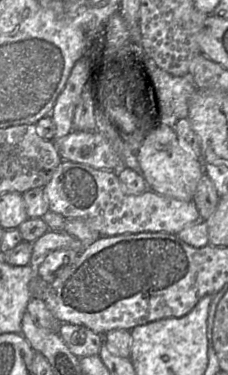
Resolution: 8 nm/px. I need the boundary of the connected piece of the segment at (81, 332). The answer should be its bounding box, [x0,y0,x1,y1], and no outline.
[57,323,104,358]

